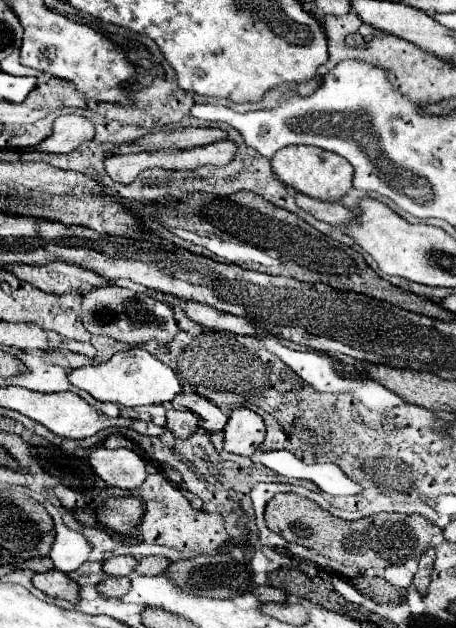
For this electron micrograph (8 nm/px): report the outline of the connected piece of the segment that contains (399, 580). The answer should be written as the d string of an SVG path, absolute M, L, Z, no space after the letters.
M386 570L386 576L384 578L388 578L394 586L400 586L400 588L408 588L408 586L412 586L412 572L410 570Z

